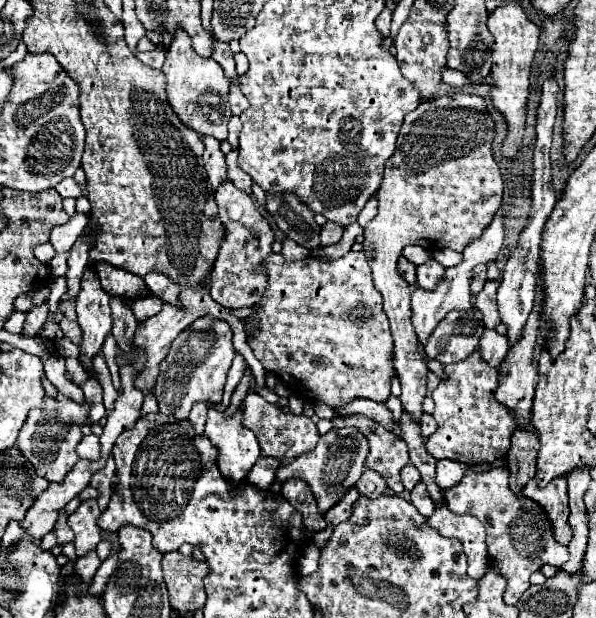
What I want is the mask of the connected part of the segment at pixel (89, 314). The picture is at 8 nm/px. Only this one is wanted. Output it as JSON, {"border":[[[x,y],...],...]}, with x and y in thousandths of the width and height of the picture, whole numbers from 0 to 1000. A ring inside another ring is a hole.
{"border":[[[146,434],[136,453],[136,472],[126,485],[129,492],[129,524],[136,528],[136,557],[133,557],[133,586],[156,605],[156,579],[169,573],[176,547],[186,540],[186,479],[166,466],[166,453]]]}

